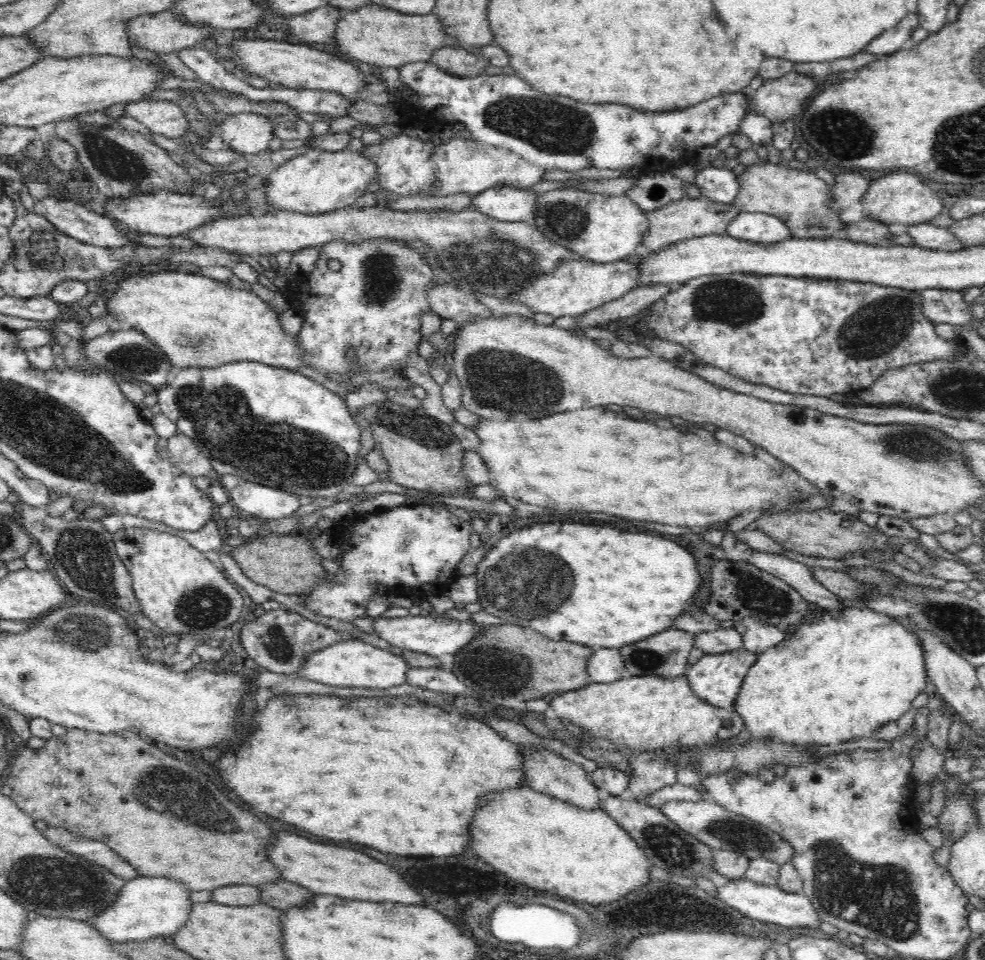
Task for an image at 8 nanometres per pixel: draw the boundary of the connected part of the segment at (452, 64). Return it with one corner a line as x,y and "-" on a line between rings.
444,45
442,48
436,48
430,54
427,62
437,69
462,78
478,76
487,67
486,61
480,53
473,54
456,45

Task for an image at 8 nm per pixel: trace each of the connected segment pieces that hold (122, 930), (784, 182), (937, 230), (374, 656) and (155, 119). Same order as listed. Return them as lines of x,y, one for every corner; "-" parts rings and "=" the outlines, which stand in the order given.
142,876
129,880
117,903
89,923
95,924
114,943
148,942
181,933
190,920
192,908
192,890
185,882
=
765,161
748,166
737,176
738,194
733,206
739,213
770,214
792,231
794,238
824,238
838,236
844,223
832,210
827,210
830,186
810,170
787,168
785,165
=
930,222
908,227
907,232
914,244
924,249
956,251
964,248
951,236
948,228
=
344,641
314,653
303,672
298,675
330,686
386,690
408,683
408,672
411,668
412,666
404,658
391,651
377,648
363,641
=
142,99
128,102
125,109
152,132
166,138
180,139
188,134
190,122
178,102
170,100

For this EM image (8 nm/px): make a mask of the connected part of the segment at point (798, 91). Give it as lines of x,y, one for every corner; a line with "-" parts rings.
793,70
780,78
763,82
758,89
750,92
750,108
772,125
784,122
802,112
802,106
813,89
812,79

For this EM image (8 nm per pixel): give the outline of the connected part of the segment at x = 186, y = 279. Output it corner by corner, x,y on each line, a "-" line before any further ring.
173,266
154,274
144,273
140,276
135,273
120,280
117,289
107,287
103,295
107,296
107,322
124,322
130,329
138,331
162,354
162,358
166,358
170,369
215,369
237,362
261,362
291,371
302,366
300,350
295,346
295,335
289,335
281,329
277,313
252,290
232,288
201,272
178,272

